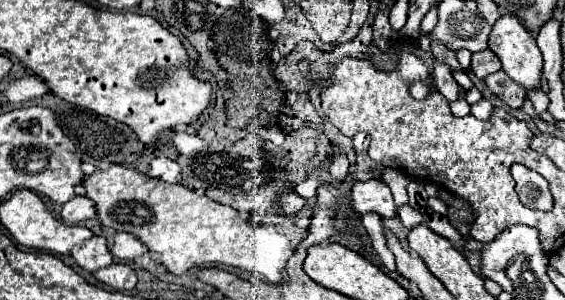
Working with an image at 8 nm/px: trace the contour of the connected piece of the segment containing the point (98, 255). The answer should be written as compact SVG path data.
M92 237L88 241L84 241L82 245L76 245L70 255L74 257L74 261L84 269L84 271L96 271L100 267L108 267L114 257L106 245L106 239L104 237Z

